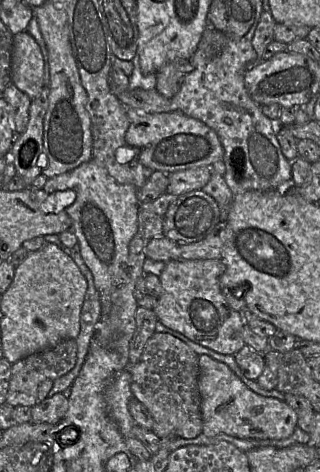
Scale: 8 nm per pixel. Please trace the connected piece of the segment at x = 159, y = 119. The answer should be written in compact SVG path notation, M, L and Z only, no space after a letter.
M127 108L130 125L125 134L128 146L137 148L138 160L151 171L171 174L190 168L209 167L222 161L224 151L216 132L181 111L147 114Z

